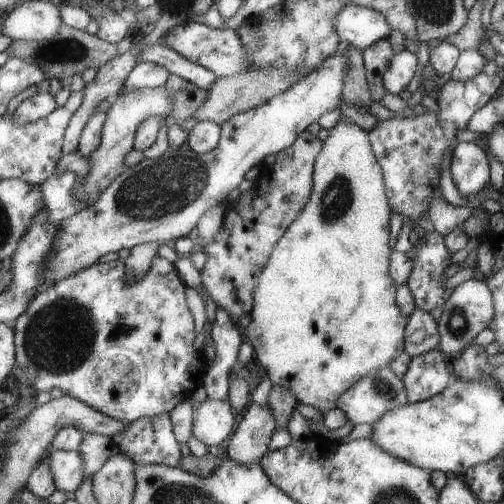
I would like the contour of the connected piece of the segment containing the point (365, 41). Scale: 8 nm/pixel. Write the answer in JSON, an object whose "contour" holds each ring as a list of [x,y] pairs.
{"contour":[[[345,5],[334,18],[334,29],[341,45],[363,50],[391,30],[386,18],[379,12],[359,5]]]}

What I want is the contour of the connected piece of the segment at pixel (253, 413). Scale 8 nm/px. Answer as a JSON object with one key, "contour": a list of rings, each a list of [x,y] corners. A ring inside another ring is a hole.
{"contour":[[[251,403],[229,438],[228,457],[236,463],[259,461],[275,430],[276,424],[268,406]]]}

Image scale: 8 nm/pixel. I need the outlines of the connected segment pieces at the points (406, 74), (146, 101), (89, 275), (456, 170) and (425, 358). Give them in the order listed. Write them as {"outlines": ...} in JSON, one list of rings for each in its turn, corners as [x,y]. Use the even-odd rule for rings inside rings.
{"outlines":[[[[406,49],[395,53],[382,76],[384,92],[403,96],[408,82],[415,74],[416,64],[415,55]]],[[[164,86],[126,88],[122,93],[118,93],[115,102],[107,111],[108,117],[104,125],[102,143],[87,157],[90,164],[89,174],[76,177],[74,187],[71,189],[74,198],[79,203],[84,203],[85,208],[95,205],[111,183],[125,170],[125,158],[127,158],[127,152],[134,148],[134,132],[138,124],[153,115],[165,118],[170,108],[170,94]]],[[[155,254],[151,259],[148,271],[134,283],[128,281],[126,275],[126,261],[110,261],[108,263],[97,262],[89,268],[76,272],[73,276],[55,283],[49,288],[41,290],[30,302],[29,308],[16,320],[14,327],[16,340],[17,366],[23,368],[35,368],[34,386],[41,391],[50,392],[53,388],[59,388],[63,394],[78,398],[89,403],[93,408],[99,409],[103,414],[112,416],[124,423],[130,423],[141,417],[151,418],[163,413],[168,413],[178,402],[189,399],[191,393],[198,385],[201,386],[205,378],[207,366],[203,351],[193,348],[195,332],[193,332],[193,316],[189,308],[185,306],[185,285],[175,272],[173,264],[163,260],[163,257]]],[[[472,141],[455,145],[449,166],[452,181],[461,196],[475,195],[489,181],[487,153]]],[[[437,348],[410,357],[401,379],[403,386],[407,387],[409,403],[425,401],[441,393],[450,382],[447,364],[443,362],[443,356],[437,352]]]]}

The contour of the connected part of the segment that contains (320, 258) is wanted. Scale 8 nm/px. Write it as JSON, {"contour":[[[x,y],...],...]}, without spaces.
{"contour":[[[339,117],[336,124],[328,130],[327,137],[322,141],[322,148],[314,158],[313,190],[309,201],[299,212],[298,217],[288,226],[285,233],[278,238],[273,254],[266,262],[260,277],[257,279],[257,288],[253,292],[253,308],[249,312],[250,322],[247,324],[245,334],[254,348],[254,357],[264,368],[265,374],[273,385],[281,385],[289,390],[296,398],[297,403],[313,406],[321,413],[336,408],[339,394],[346,391],[354,382],[357,382],[370,370],[388,365],[390,360],[404,350],[406,320],[399,306],[397,306],[397,288],[390,274],[387,274],[387,260],[390,260],[389,244],[387,244],[387,230],[389,230],[390,205],[386,199],[385,183],[382,181],[381,166],[375,158],[373,148],[370,146],[369,134],[359,125]]]}

